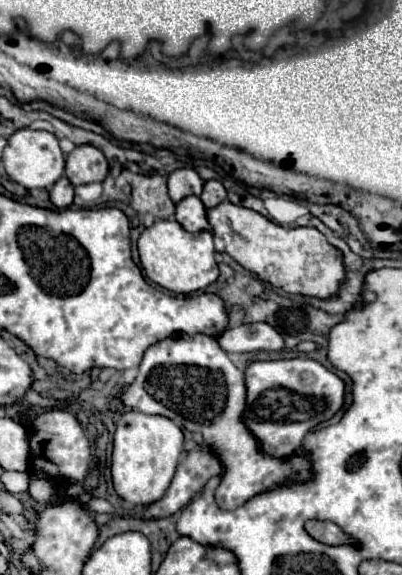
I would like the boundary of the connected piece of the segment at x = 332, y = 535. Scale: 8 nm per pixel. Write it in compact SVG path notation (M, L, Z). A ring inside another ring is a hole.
M306 521L306 533L326 545L342 545L348 541L348 535L330 521Z

